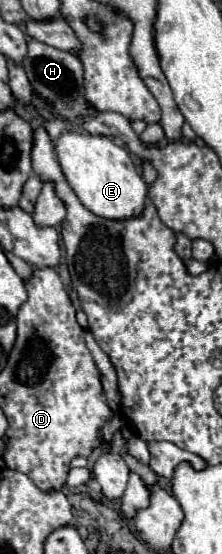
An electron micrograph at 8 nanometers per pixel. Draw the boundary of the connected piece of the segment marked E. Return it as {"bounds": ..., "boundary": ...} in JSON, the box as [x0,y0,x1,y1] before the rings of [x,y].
{"bounds":[54,131,148,219],"boundary":[[[66,131],[54,143],[54,151],[58,151],[58,163],[68,185],[86,209],[108,219],[124,219],[140,213],[140,205],[148,199],[148,187],[124,147],[114,145],[112,139],[102,135]]]}

